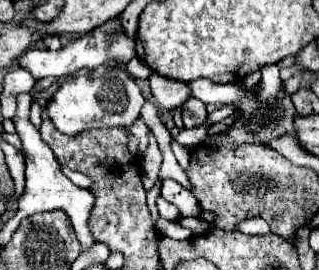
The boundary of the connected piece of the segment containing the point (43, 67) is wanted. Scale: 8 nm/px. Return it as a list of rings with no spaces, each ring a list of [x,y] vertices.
[[[110,20],[98,28],[94,28],[92,32],[88,32],[86,36],[70,42],[68,46],[52,52],[52,50],[26,50],[26,54],[22,54],[22,58],[18,60],[18,66],[28,70],[32,74],[34,80],[42,80],[46,76],[68,76],[80,68],[98,68],[100,64],[106,64],[108,60],[114,60],[118,58],[118,62],[130,62],[134,58],[134,40],[124,36],[120,30],[118,30],[118,20]]]

